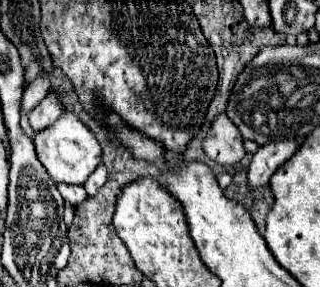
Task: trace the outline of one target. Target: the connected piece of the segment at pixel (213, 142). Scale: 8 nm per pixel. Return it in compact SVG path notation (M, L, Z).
M225 112L215 116L211 122L211 128L203 140L203 150L213 162L223 166L233 166L243 160L243 138L239 134L239 128L233 126Z

